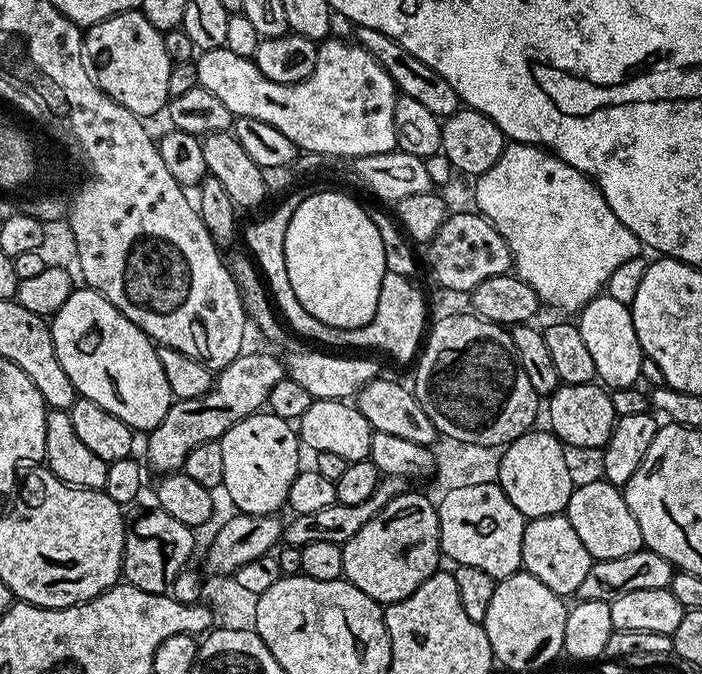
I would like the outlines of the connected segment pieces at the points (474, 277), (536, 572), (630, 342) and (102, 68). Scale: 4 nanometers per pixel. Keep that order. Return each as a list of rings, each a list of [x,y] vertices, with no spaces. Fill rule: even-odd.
[[[453,211],[449,214],[426,248],[433,278],[442,287],[464,294],[471,294],[478,282],[486,282],[486,278],[509,275],[512,268],[510,246],[506,246],[502,234],[498,234],[498,230],[494,230],[491,222],[480,215],[479,211],[471,211]]]
[[[567,515],[533,516],[524,525],[522,534],[522,568],[529,572],[542,586],[550,586],[561,598],[575,597],[579,584],[586,578],[592,565],[592,555],[578,539],[574,526],[570,526]]]
[[[606,294],[598,295],[580,309],[578,327],[594,358],[595,379],[603,387],[609,390],[631,388],[641,379],[640,371],[645,354],[638,342],[638,330],[634,330],[634,318],[629,305],[617,302]]]
[[[116,12],[97,24],[87,25],[84,54],[96,85],[114,98],[118,106],[126,106],[126,110],[141,118],[165,111],[170,99],[166,85],[173,62],[170,54],[166,54],[164,33],[150,26],[143,12]]]

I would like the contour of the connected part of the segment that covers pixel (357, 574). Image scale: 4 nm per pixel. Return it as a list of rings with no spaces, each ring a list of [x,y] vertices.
[[[406,490],[394,498],[354,538],[343,544],[344,575],[362,594],[387,606],[414,594],[441,567],[440,509],[428,496]]]

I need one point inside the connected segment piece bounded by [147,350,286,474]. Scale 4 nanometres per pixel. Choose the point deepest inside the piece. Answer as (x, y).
(242, 388)

